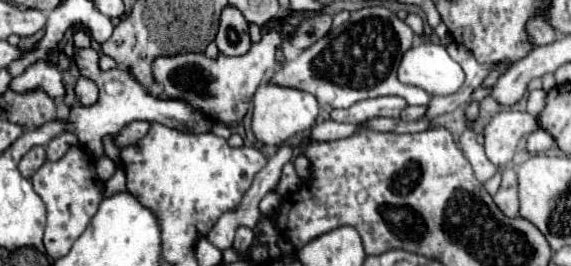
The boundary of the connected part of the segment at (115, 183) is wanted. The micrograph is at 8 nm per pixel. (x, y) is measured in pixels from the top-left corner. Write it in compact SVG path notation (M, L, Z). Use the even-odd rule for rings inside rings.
M118 168L115 174L104 184L104 194L110 196L110 192L124 192L126 190L126 176L124 171Z

